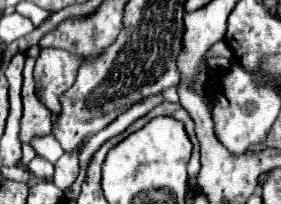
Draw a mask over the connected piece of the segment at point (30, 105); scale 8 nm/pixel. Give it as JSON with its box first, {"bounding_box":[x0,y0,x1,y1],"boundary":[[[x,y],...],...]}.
{"bounding_box":[19,58,52,144],"boundary":[[[26,58],[24,86],[22,86],[24,114],[20,120],[19,133],[21,144],[29,143],[32,136],[36,136],[36,134],[50,134],[50,130],[52,130],[52,112],[36,96],[32,70],[34,70],[34,60]]]}

